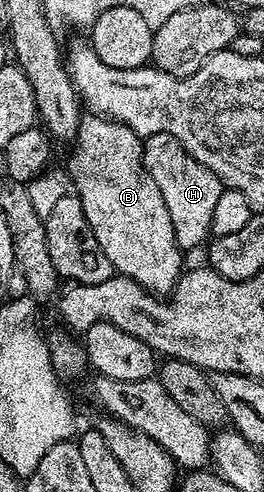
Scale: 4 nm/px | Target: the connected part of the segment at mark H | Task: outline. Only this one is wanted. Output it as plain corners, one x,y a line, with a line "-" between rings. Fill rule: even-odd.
153,134
145,139
142,159
146,161
146,171
156,180
156,188
160,188
160,196
164,196
164,204
168,204
178,247
190,252
202,241
205,243
211,237
212,211
224,189
221,180
203,162
197,162
171,134

